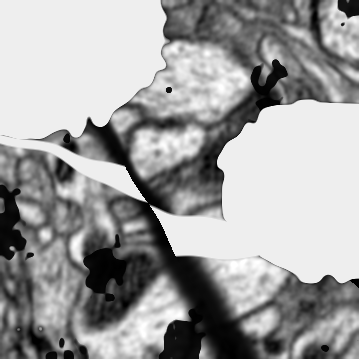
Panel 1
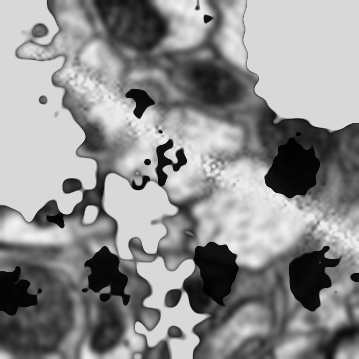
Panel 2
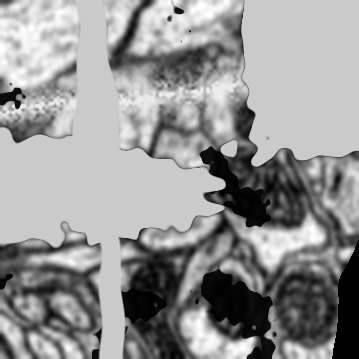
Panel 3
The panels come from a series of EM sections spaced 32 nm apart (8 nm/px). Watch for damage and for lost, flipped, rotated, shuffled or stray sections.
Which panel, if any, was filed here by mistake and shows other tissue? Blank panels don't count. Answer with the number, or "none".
none

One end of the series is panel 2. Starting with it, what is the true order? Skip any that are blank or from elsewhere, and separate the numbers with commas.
2, 1, 3

